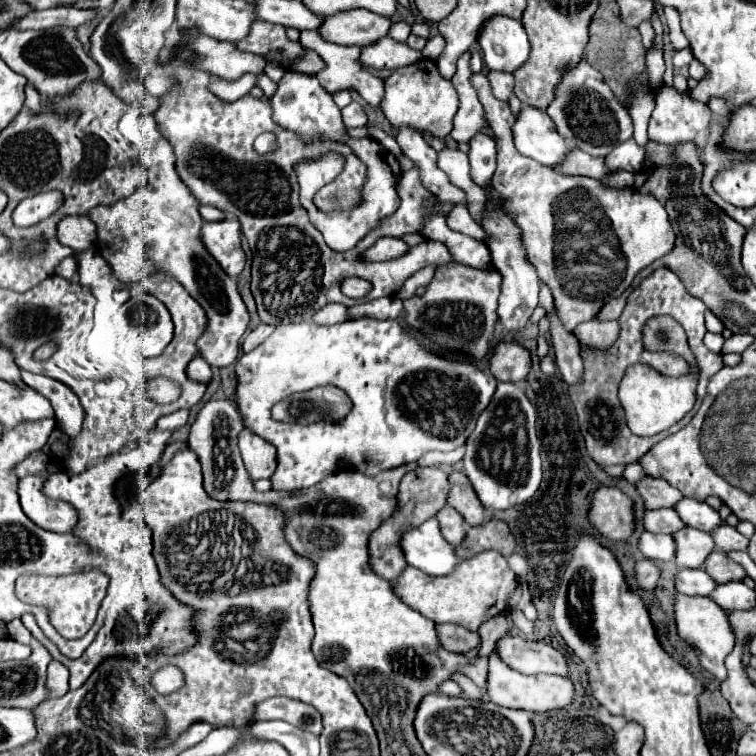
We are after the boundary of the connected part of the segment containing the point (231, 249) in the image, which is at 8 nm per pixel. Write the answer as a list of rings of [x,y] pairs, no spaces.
[[[237,219],[203,223],[201,241],[229,277],[237,277],[243,271],[245,253],[241,249],[241,231]]]

